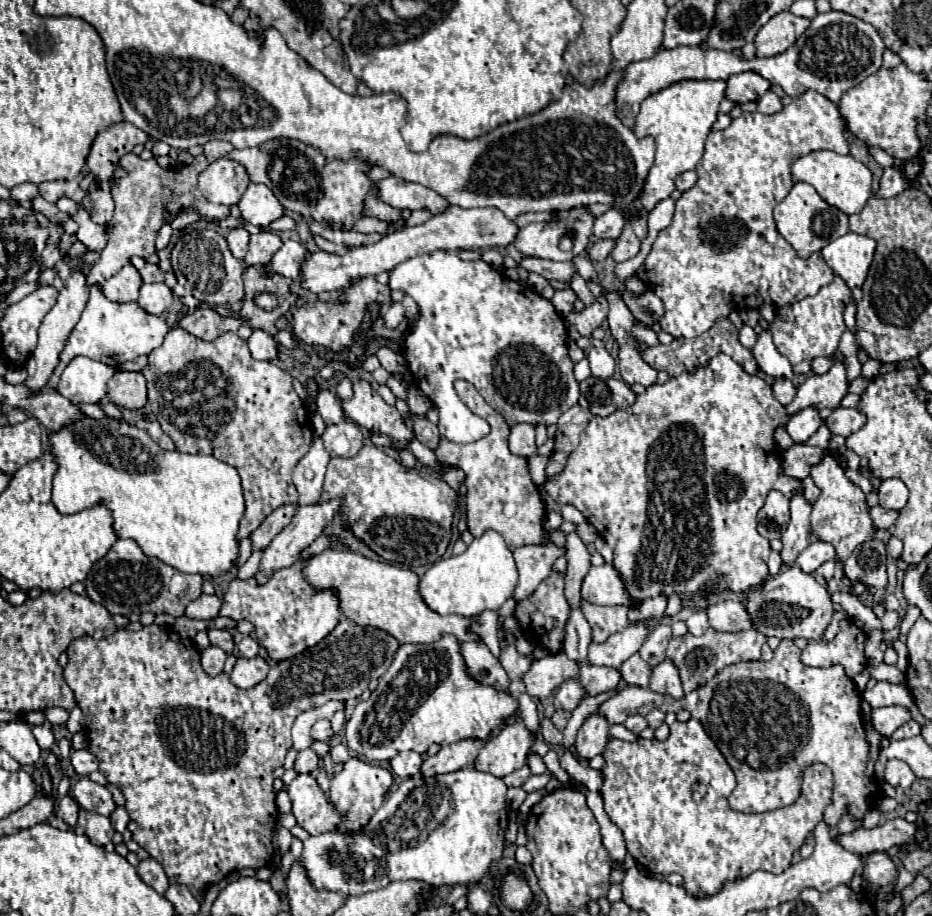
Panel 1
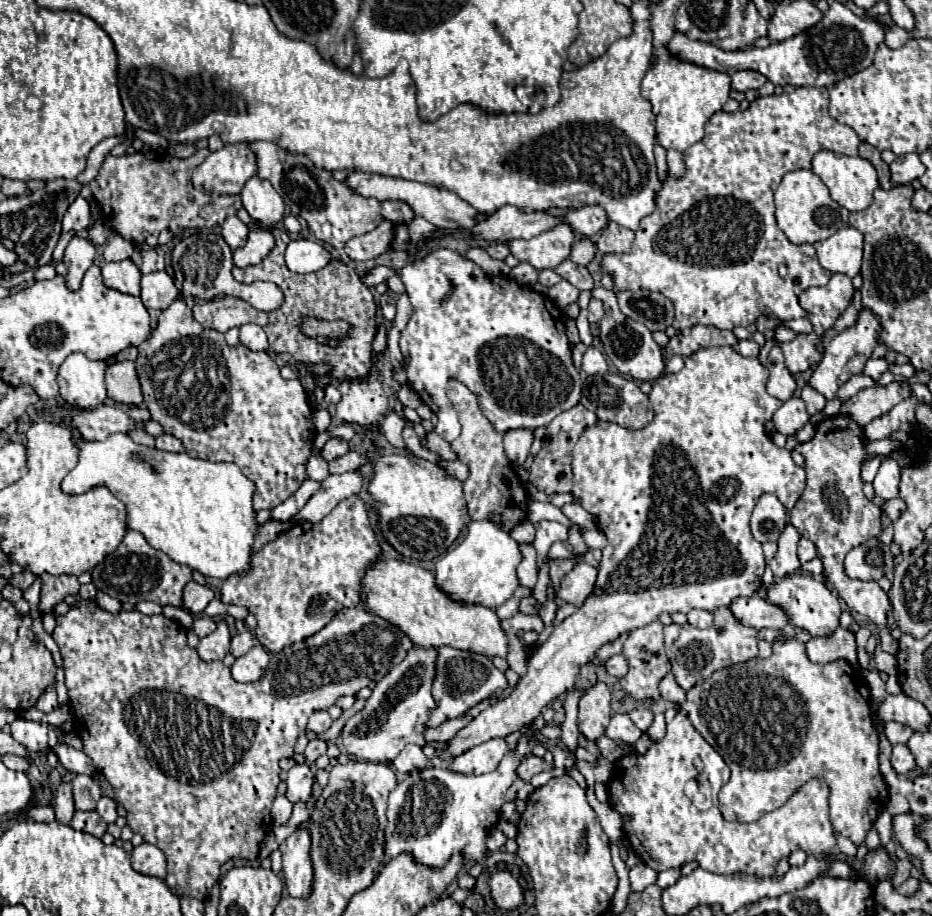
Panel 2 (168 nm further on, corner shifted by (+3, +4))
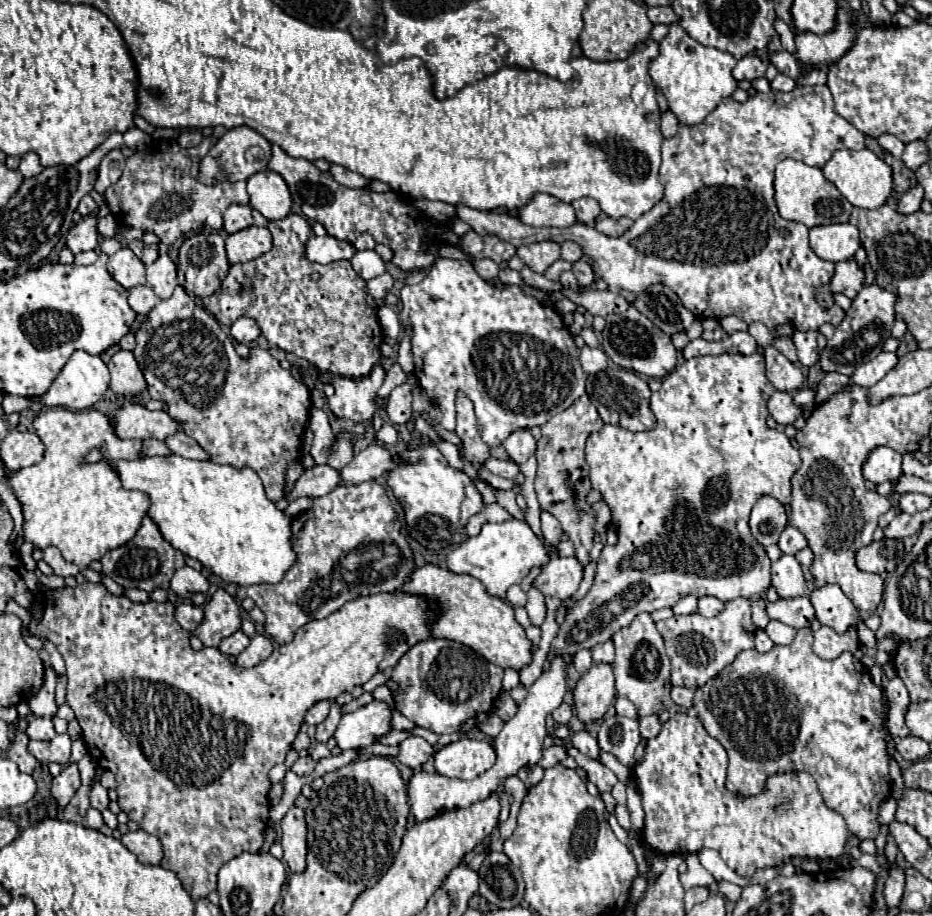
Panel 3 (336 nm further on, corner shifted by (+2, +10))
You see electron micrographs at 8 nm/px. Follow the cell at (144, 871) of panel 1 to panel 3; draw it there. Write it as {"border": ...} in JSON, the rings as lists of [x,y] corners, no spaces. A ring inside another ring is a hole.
{"border":[[[143,830],[123,834],[121,842],[137,856],[141,864],[159,864],[163,858],[163,848],[161,848],[159,838]]]}

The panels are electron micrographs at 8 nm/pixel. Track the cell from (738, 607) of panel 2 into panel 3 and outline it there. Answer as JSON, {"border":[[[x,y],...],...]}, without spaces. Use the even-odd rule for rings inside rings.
{"border":[[[779,598],[777,602],[767,602],[767,612],[769,618],[781,620],[787,626],[793,628],[809,628],[811,622],[815,620],[815,610],[809,598],[789,598],[783,600]]]}

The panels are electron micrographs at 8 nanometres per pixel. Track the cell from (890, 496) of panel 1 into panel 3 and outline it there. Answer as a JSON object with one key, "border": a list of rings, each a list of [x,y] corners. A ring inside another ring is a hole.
{"border":[[[877,446],[871,450],[863,464],[863,478],[875,484],[897,480],[901,476],[901,454],[889,446]]]}

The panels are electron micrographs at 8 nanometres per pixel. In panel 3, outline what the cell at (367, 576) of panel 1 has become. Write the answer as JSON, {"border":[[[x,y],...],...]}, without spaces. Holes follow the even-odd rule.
{"border":[[[427,564],[417,568],[409,582],[403,584],[403,592],[421,594],[441,604],[441,616],[433,622],[433,636],[461,642],[481,654],[485,660],[501,668],[523,670],[533,660],[533,644],[525,636],[525,630],[513,616],[513,606],[503,598],[493,598],[487,594],[485,586],[467,574],[455,574],[439,566]]]}

